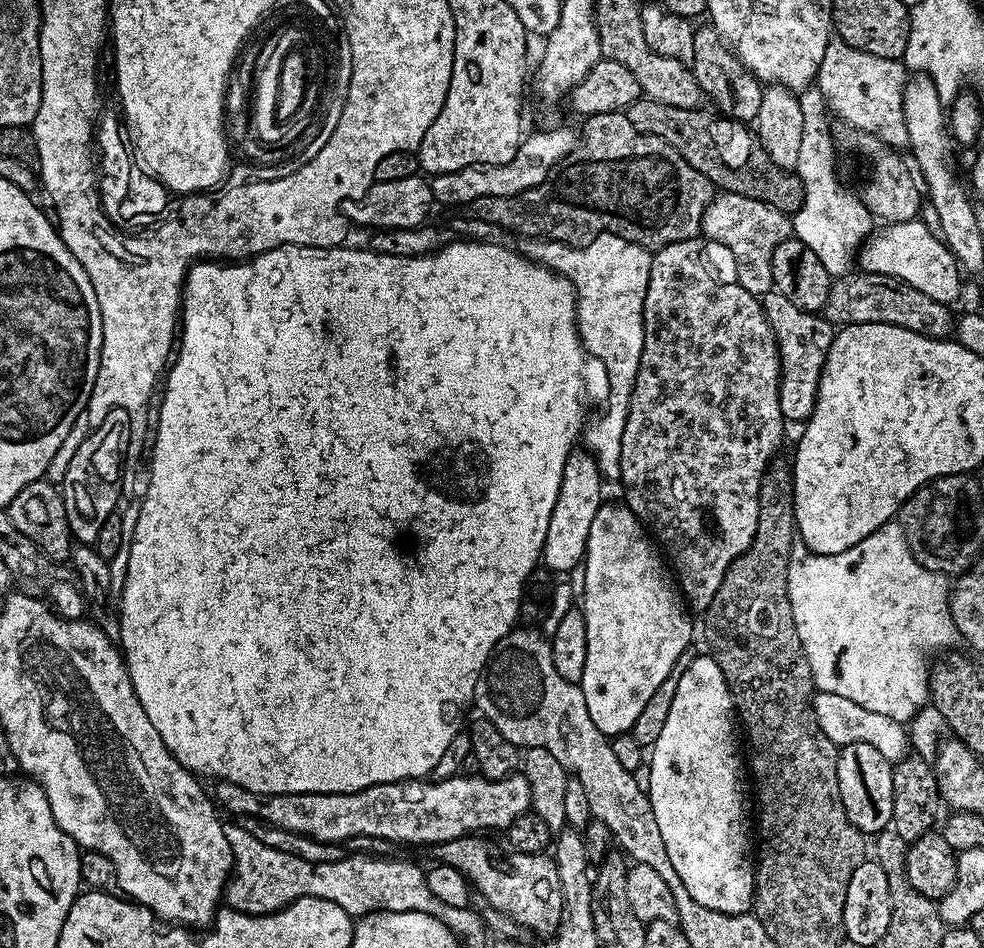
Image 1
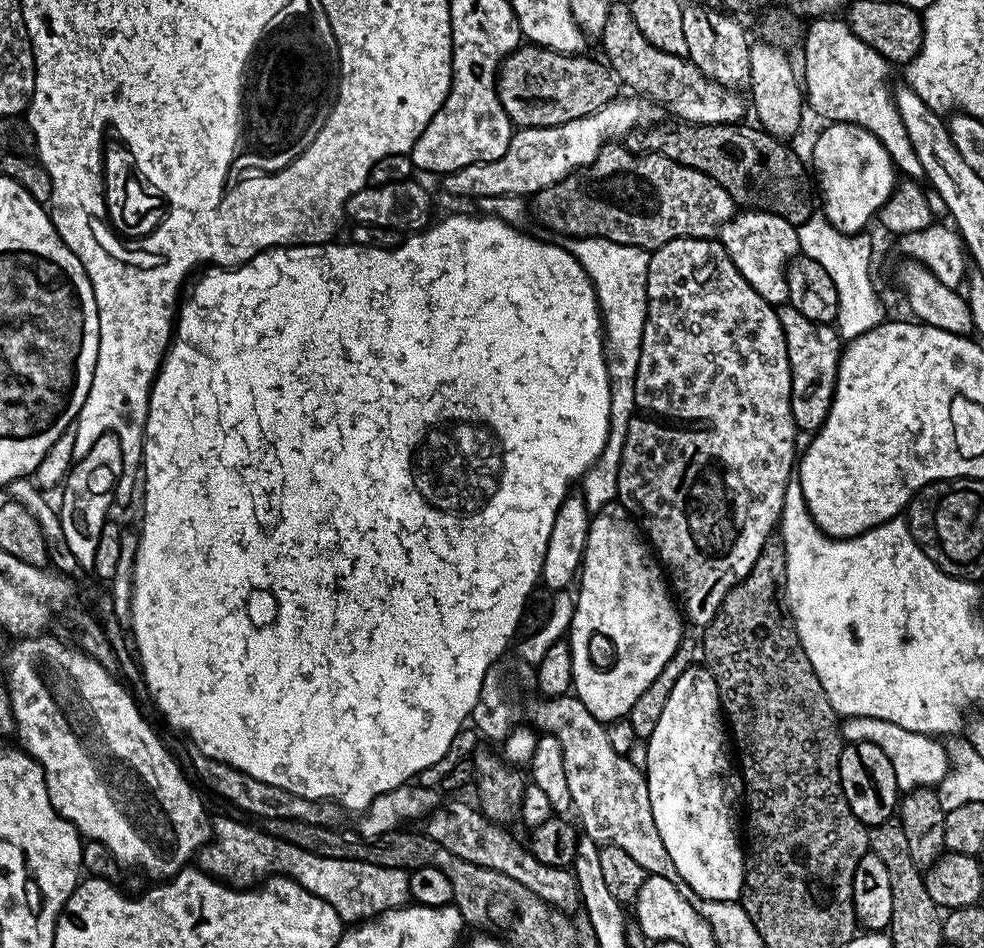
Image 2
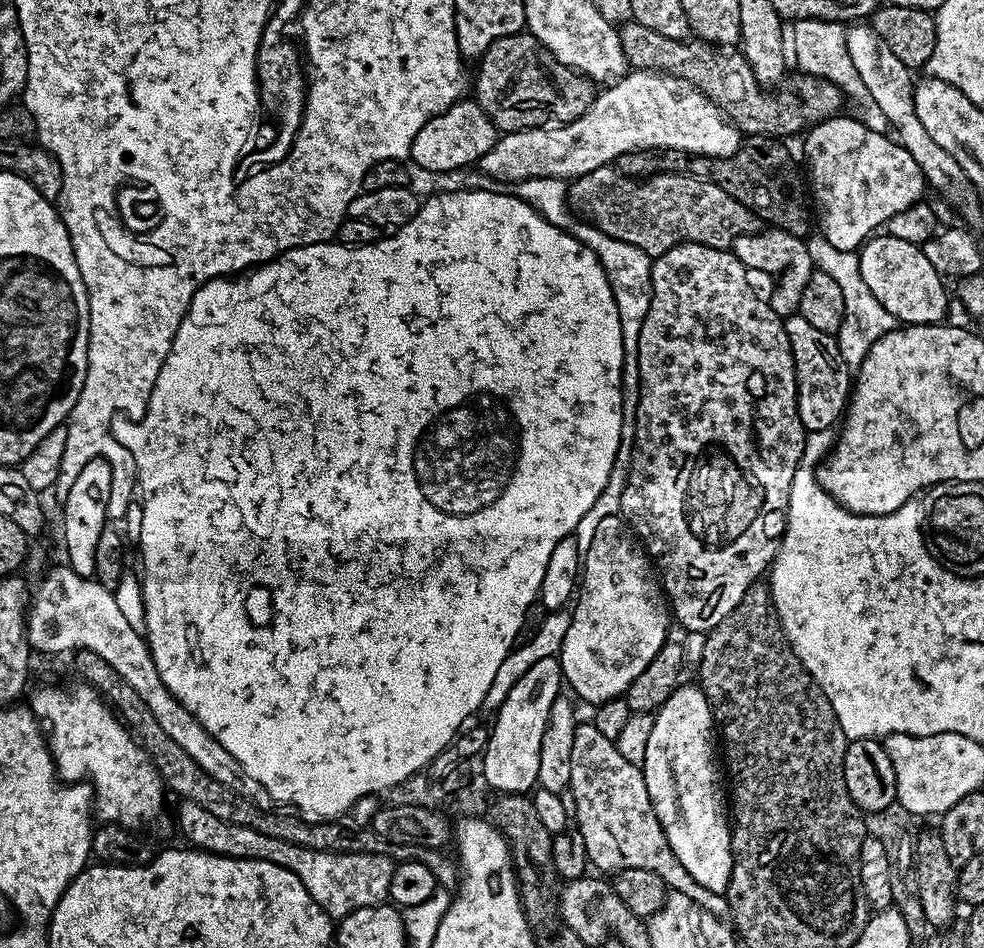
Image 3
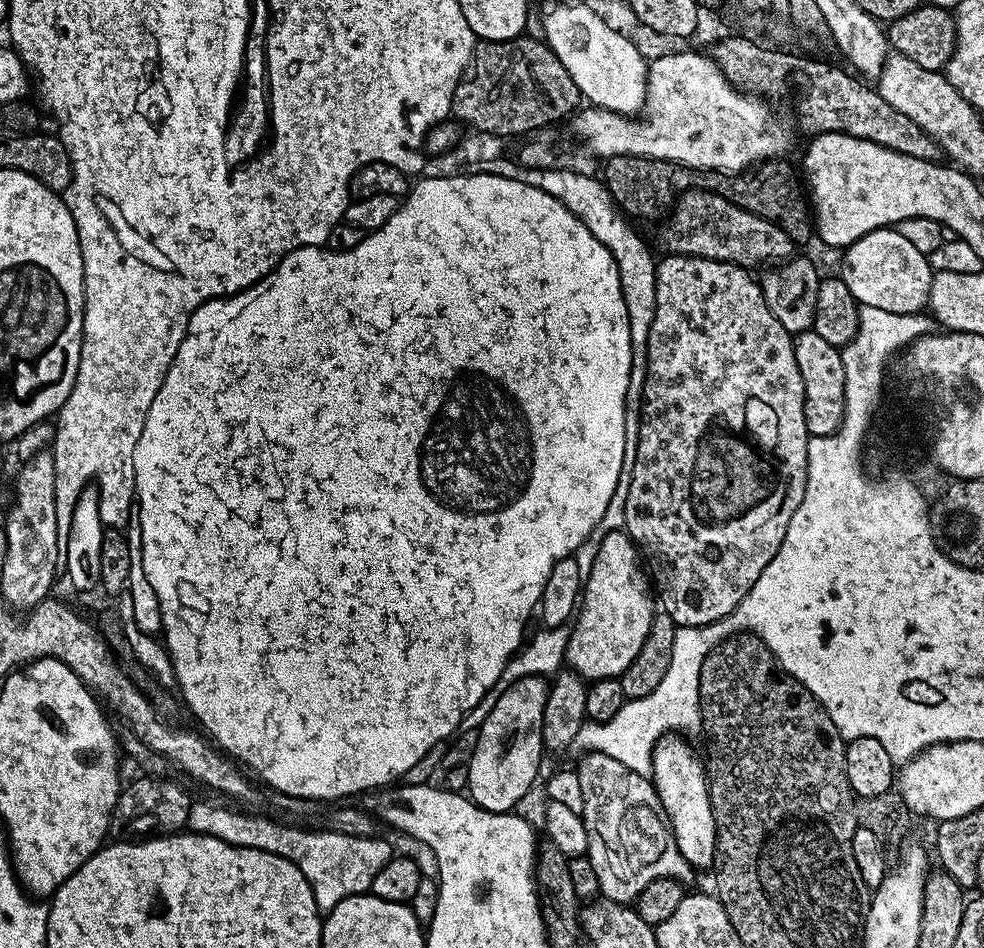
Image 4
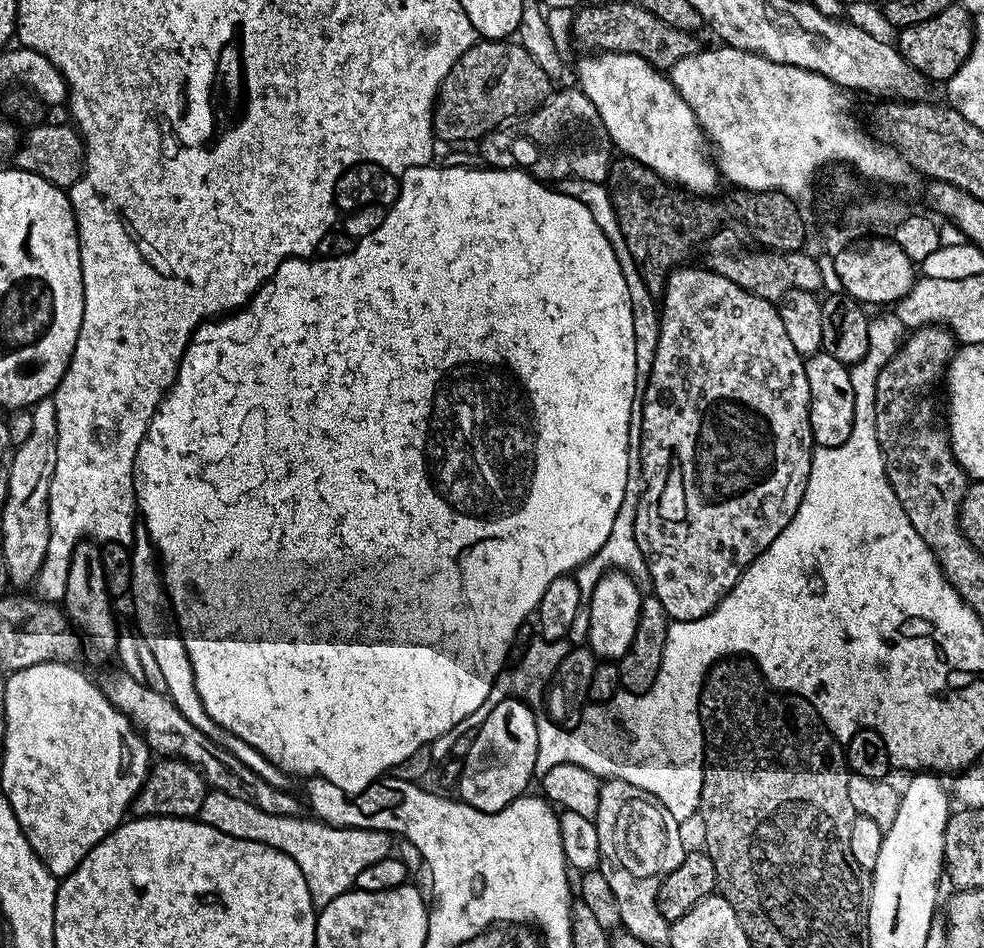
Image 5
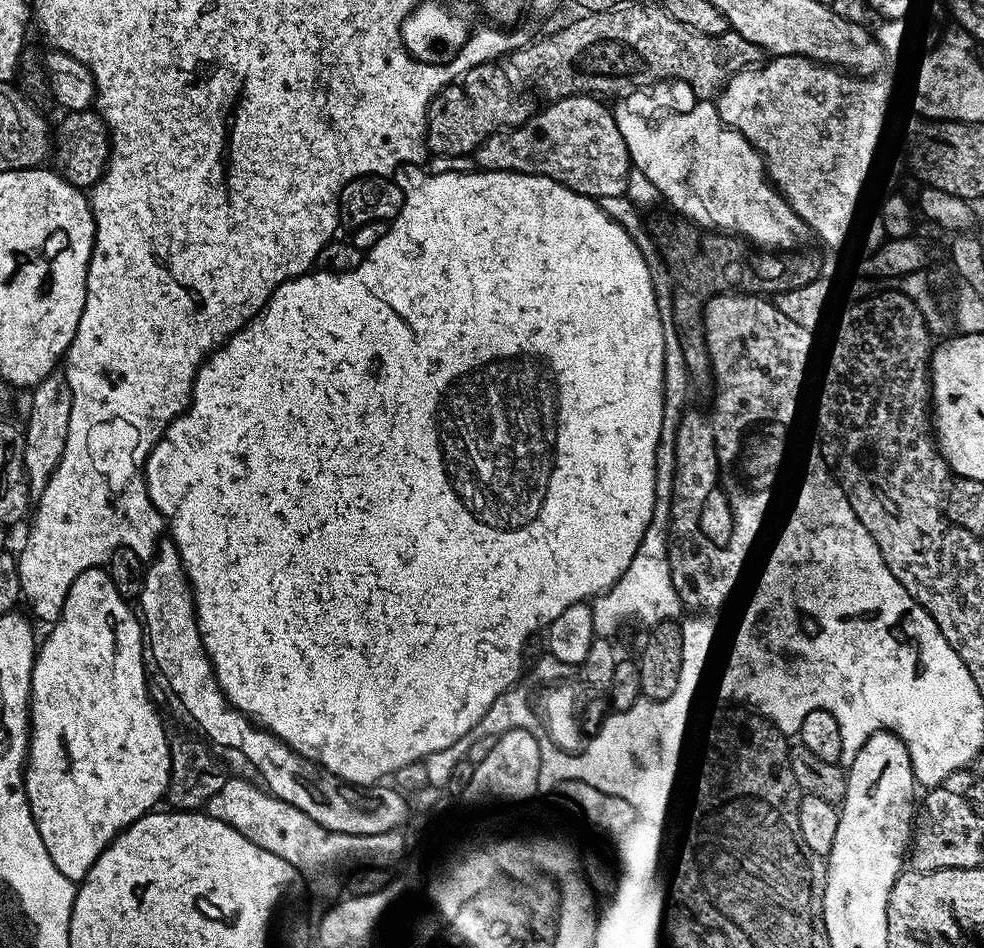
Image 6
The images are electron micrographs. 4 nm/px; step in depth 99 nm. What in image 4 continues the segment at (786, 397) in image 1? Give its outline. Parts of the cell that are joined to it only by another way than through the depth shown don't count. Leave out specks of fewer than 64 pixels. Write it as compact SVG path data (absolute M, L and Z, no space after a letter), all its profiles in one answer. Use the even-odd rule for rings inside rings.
M811 330L801 332L794 340L794 358L802 374L804 413L809 437L829 436L840 428L846 406L846 373L842 371L840 349Z

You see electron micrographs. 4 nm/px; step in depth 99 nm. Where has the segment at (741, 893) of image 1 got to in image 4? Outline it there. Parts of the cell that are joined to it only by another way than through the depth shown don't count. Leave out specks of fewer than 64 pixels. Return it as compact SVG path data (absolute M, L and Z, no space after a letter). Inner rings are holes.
M669 734L656 743L652 750L650 779L666 810L682 858L686 858L693 869L711 869L716 859L716 823L708 793L706 764L684 740L687 739L683 735Z

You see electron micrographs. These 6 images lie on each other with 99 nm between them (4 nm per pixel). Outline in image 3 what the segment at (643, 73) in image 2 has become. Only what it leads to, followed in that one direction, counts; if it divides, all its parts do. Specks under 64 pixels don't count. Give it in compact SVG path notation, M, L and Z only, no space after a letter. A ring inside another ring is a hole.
M635 22L621 23L619 33L625 58L633 69L645 72L662 72L685 80L697 88L707 99L713 100L731 123L749 137L788 138L795 132L803 133L813 124L820 124L837 115L846 104L846 99L838 86L820 77L801 75L800 92L788 88L785 92L769 90L754 78L750 62L746 62L743 51L725 50L703 42L689 42L665 38L646 30L646 26Z

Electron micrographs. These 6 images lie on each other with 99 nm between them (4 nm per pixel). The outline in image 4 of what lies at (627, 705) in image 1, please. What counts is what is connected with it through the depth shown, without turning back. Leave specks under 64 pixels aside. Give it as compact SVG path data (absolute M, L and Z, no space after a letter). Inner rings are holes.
M627 531L610 532L602 538L602 544L590 569L590 576L588 580L583 581L582 599L578 608L578 615L571 625L566 659L571 671L577 672L588 682L611 676L619 678L630 666L630 662L638 658L638 650L642 650L646 642L646 634L650 634L654 615L654 592L650 587L641 553Z

